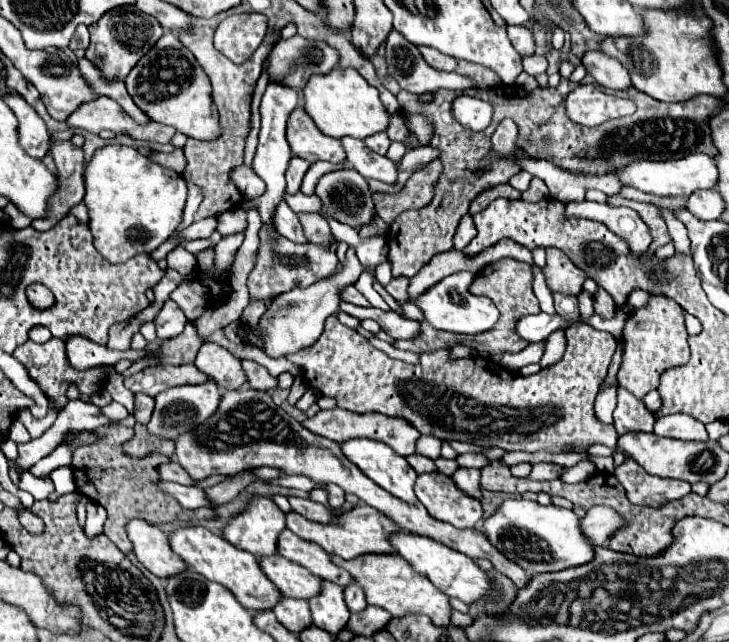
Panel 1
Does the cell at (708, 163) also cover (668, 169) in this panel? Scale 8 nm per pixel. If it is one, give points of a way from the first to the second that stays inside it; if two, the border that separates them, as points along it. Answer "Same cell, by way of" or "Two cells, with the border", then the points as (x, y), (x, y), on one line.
Same cell, by way of (688, 171)

